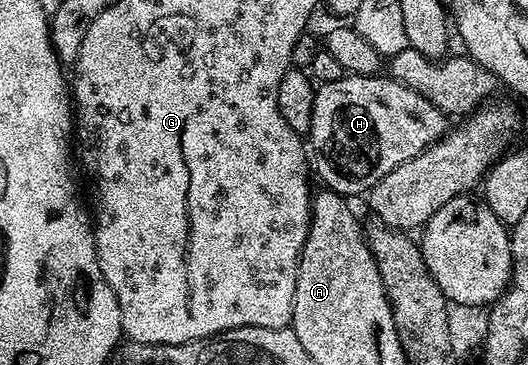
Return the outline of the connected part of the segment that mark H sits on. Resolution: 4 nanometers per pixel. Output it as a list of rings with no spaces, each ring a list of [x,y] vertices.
[[[344,74],[336,82],[318,84],[314,89],[308,160],[313,175],[319,176],[329,191],[353,198],[369,193],[400,162],[416,158],[447,131],[446,113],[400,81],[386,74]]]

